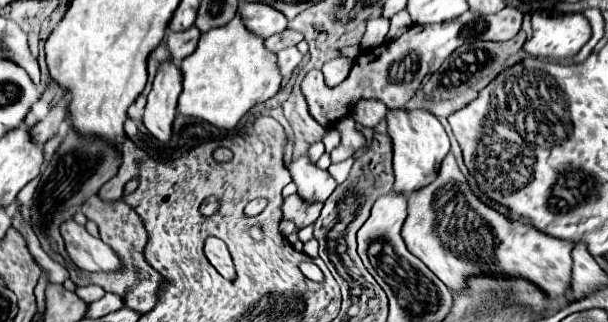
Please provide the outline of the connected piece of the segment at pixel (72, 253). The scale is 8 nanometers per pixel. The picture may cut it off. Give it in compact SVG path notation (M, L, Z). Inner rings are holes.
M70 220L60 226L60 232L66 242L66 252L78 268L88 272L122 270L122 258L118 258L118 254L114 254L114 250L110 250L110 246L106 246L100 238L90 236L84 226Z

